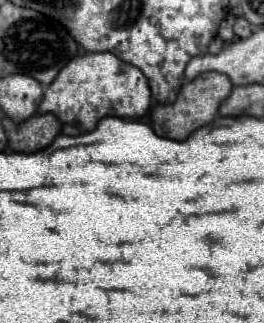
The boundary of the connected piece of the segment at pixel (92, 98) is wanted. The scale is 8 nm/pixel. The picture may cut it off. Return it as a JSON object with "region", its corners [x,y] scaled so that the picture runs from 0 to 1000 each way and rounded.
{"region":[[[341,161],[273,180],[174,272],[144,328],[144,347],[197,347],[227,378],[280,384],[311,409],[356,402],[394,359],[538,365],[568,337],[572,282],[553,235],[515,204],[439,180],[424,161]]]}

